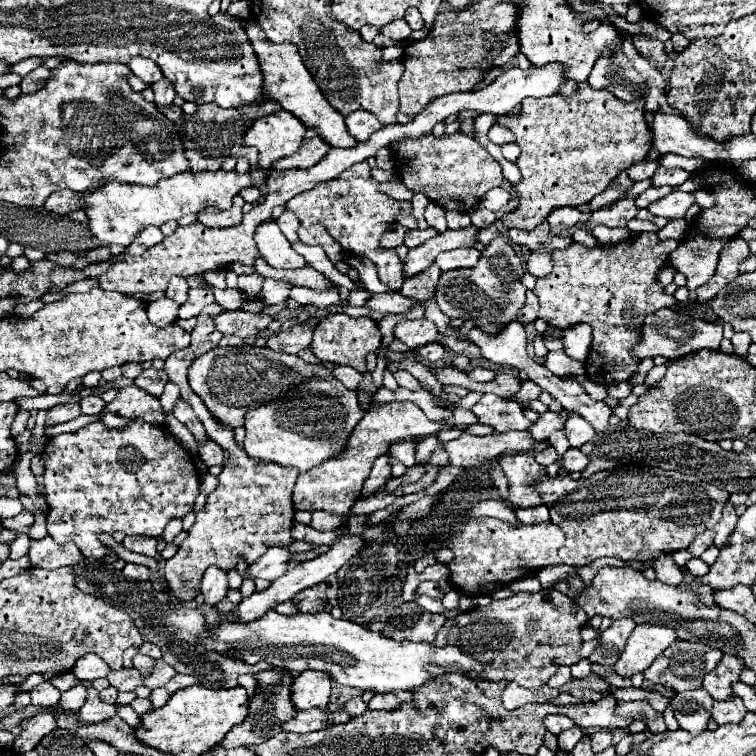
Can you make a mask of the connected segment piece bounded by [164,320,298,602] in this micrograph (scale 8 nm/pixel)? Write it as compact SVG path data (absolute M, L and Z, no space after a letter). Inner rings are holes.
M202 322L196 324L192 330L192 342L188 348L174 352L168 356L164 372L168 374L170 382L174 382L180 388L180 398L188 400L200 422L204 424L208 438L220 444L228 454L228 462L224 464L224 470L218 476L218 488L208 496L204 510L196 514L196 522L188 532L188 538L180 544L178 552L166 560L166 572L164 578L170 584L172 594L178 600L192 600L196 592L200 590L200 578L204 570L212 564L230 570L234 568L240 560L246 560L252 564L258 560L268 548L272 546L288 546L292 542L290 528L292 528L292 518L294 518L294 506L292 506L292 490L298 478L296 468L284 468L272 462L262 462L262 460L250 460L248 454L244 452L234 439L234 428L222 424L212 416L212 412L204 406L204 402L188 388L188 366L192 360L210 348L214 348L208 340L208 334L214 330L214 322ZM186 548L190 548L194 554L186 554Z

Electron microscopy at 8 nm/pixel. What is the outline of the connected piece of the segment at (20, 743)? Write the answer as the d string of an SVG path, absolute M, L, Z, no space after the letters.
M38 714L32 718L26 718L20 724L20 734L14 738L14 750L18 754L34 750L34 746L56 728L56 720L52 714Z

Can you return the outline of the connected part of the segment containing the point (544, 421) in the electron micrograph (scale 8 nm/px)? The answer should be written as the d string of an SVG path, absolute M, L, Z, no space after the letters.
M548 410L546 414L542 414L534 422L534 426L530 428L530 432L532 432L532 436L536 440L542 440L542 438L548 438L552 432L562 430L562 426L566 424L566 420L568 420L568 412L566 410L560 410L560 412L550 412Z

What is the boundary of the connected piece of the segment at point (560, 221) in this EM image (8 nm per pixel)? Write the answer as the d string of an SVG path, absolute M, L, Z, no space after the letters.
M562 206L562 208L556 208L552 210L552 214L548 216L548 224L550 224L550 230L552 234L564 230L564 228L570 228L570 226L576 226L582 222L582 212L576 210L576 208L570 208L570 206Z

